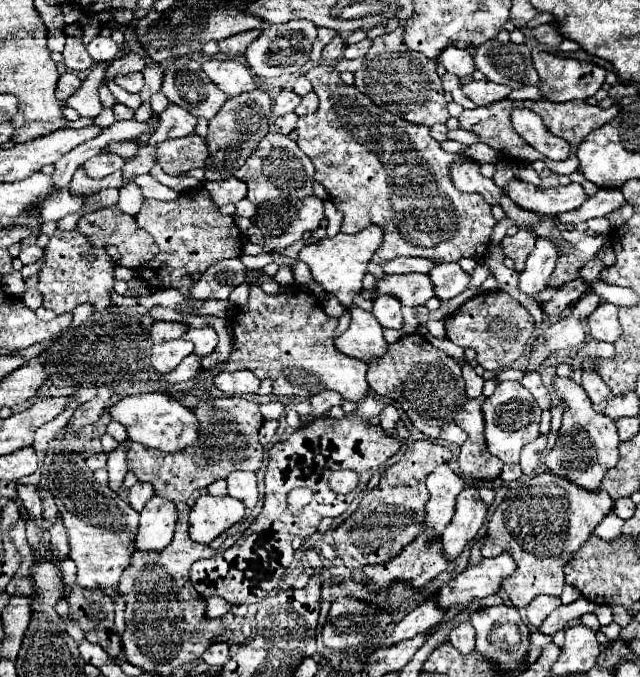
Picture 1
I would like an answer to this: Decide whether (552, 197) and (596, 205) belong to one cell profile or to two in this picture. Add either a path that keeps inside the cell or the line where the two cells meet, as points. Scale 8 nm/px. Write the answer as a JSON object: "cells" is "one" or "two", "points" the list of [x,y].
{"cells":"two","points":[[556,215],[567,213],[569,210],[575,210],[575,208],[579,208],[579,206],[582,206],[590,197]]}

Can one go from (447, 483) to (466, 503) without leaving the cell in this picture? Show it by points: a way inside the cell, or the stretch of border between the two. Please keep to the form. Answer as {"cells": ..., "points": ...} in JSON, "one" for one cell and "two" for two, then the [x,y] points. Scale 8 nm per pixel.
{"cells":"two","points":[[440,537],[453,519],[457,496],[468,483]]}

